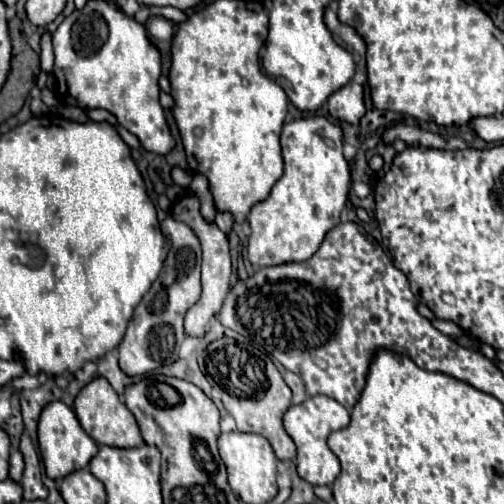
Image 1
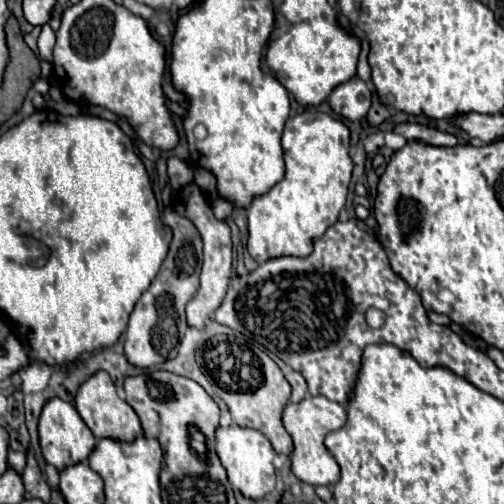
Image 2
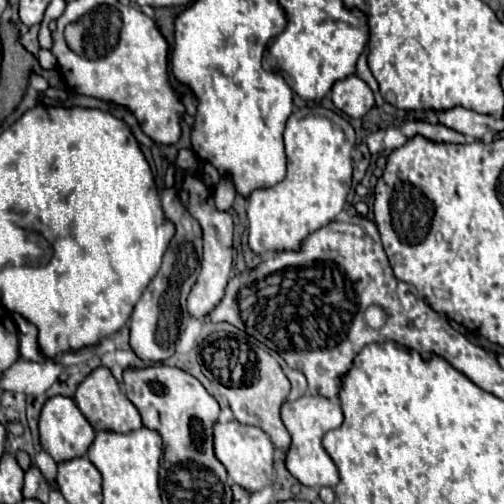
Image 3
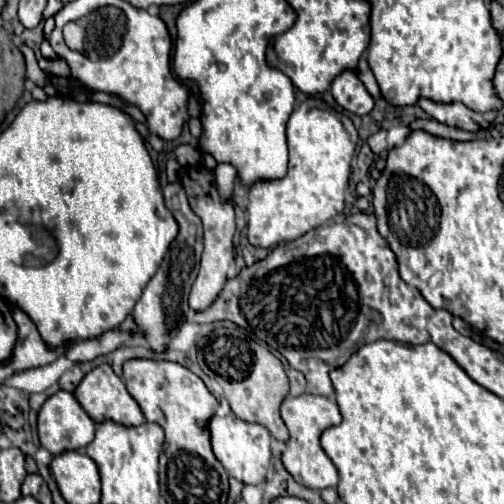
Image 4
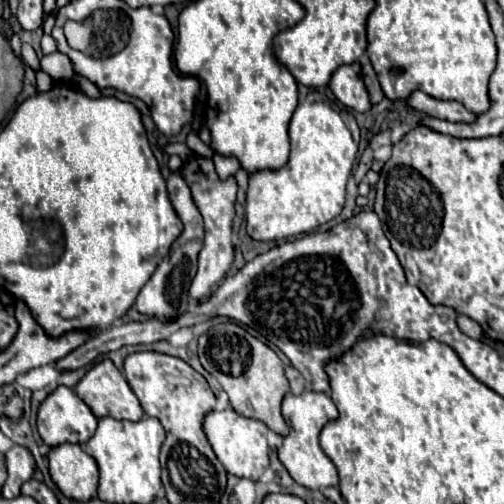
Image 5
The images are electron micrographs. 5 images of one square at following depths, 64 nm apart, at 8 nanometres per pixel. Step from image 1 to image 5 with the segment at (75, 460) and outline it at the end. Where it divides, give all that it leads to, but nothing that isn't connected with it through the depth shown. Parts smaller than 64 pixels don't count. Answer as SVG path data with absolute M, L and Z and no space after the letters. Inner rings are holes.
M58 386L38 408L38 432L48 446L86 442L98 426L88 404L68 386Z

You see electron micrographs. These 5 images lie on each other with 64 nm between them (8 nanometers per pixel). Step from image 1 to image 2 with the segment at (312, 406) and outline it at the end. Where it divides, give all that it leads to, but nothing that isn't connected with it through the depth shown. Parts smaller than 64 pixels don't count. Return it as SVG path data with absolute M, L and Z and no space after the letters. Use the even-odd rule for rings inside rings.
M306 396L304 400L300 400L296 404L290 402L284 408L282 422L294 440L294 450L290 454L294 476L310 486L334 486L340 478L340 468L338 468L334 456L326 450L324 436L328 432L344 426L344 422L346 422L344 406L338 402L332 402L324 396Z

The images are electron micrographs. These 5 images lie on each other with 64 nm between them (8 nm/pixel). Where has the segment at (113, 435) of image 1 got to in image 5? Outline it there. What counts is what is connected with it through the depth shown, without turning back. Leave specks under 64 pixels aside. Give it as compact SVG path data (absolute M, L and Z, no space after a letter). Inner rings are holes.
M104 358L102 362L94 364L86 376L76 384L76 394L90 406L90 410L102 418L102 416L112 416L118 420L140 420L144 416L144 410L136 398L136 394L132 392L132 388L128 386L124 374L114 366L114 362L110 358Z

